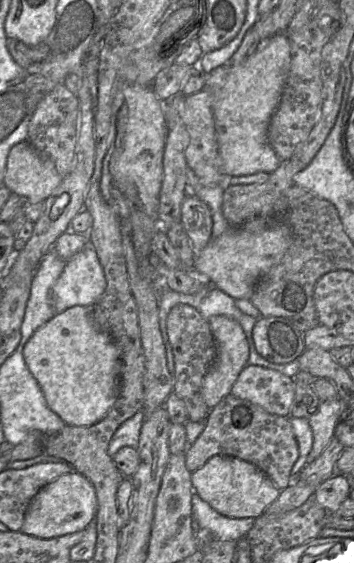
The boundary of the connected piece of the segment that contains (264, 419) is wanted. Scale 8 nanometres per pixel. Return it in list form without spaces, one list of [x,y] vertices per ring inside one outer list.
[[[232,394],[211,409],[206,426],[185,452],[186,467],[193,473],[216,455],[231,456],[256,466],[280,490],[292,485],[292,471],[299,459],[299,446],[289,417],[271,414],[261,406]]]

